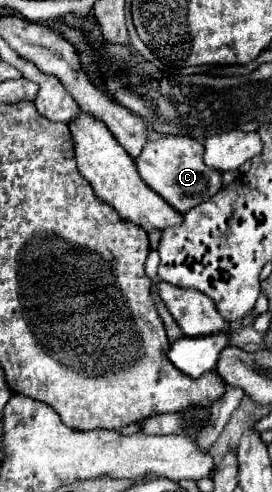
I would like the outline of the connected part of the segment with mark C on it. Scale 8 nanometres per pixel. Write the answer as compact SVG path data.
M165 136L155 142L147 142L141 156L135 160L137 170L147 186L151 186L167 204L171 204L177 212L185 214L189 208L195 208L197 204L213 198L217 190L221 190L223 180L221 172L209 168L201 156L203 156L203 144L199 144L193 138L187 136Z

